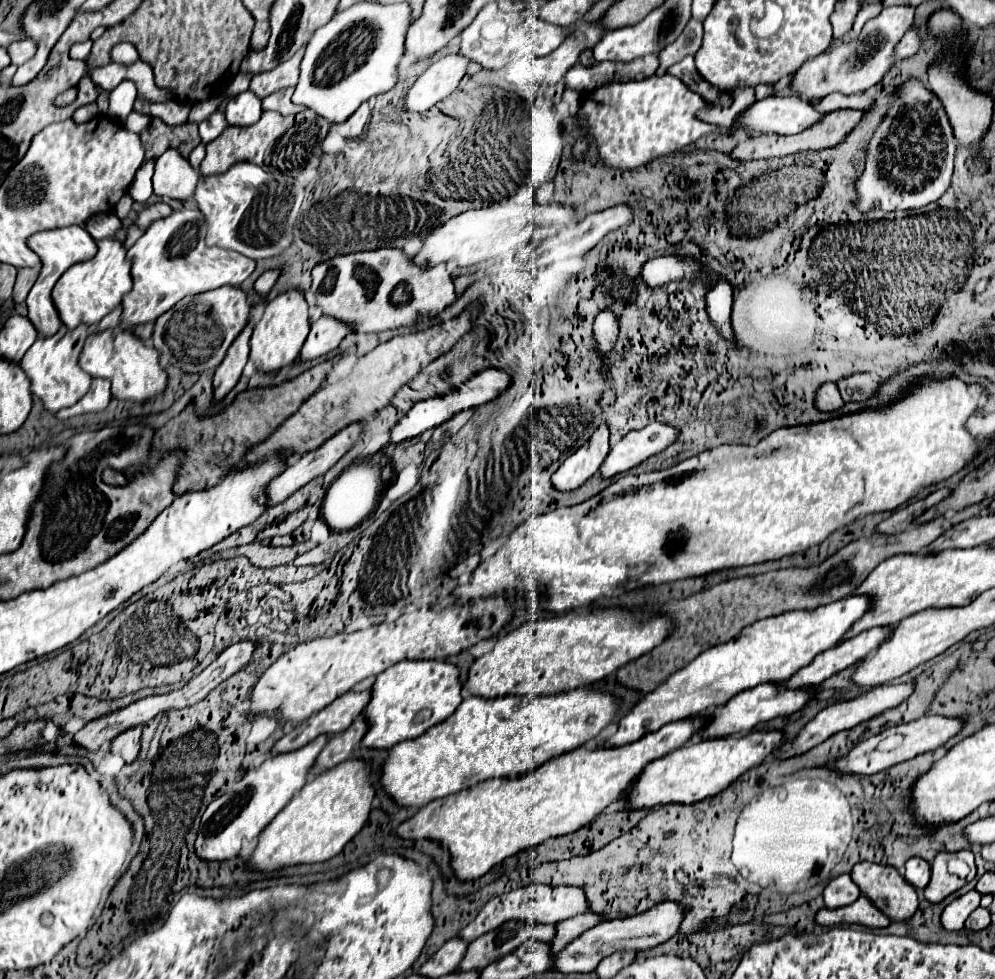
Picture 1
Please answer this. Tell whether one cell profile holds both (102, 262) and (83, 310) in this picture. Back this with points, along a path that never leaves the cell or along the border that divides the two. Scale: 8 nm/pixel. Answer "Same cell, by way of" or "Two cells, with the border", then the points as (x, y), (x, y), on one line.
Same cell, by way of (84, 295)

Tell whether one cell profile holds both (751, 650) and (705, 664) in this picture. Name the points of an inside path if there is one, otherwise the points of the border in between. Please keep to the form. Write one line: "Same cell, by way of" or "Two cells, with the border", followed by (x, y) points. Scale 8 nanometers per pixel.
Same cell, by way of (730, 650), (724, 658)

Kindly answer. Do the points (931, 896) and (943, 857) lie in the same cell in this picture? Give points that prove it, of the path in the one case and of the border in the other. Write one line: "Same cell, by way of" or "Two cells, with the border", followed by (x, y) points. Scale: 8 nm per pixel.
Same cell, by way of (940, 876)

